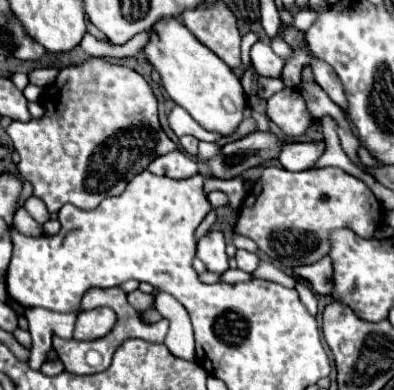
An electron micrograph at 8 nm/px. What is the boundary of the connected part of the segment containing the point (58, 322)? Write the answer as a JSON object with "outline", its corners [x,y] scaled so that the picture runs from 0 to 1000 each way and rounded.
{"outline":[[[71,787],[61,797],[76,828],[81,895],[76,895],[76,941],[102,946],[122,905],[132,900],[132,869],[178,869],[188,849],[193,813],[183,803],[147,803],[112,787]]]}

